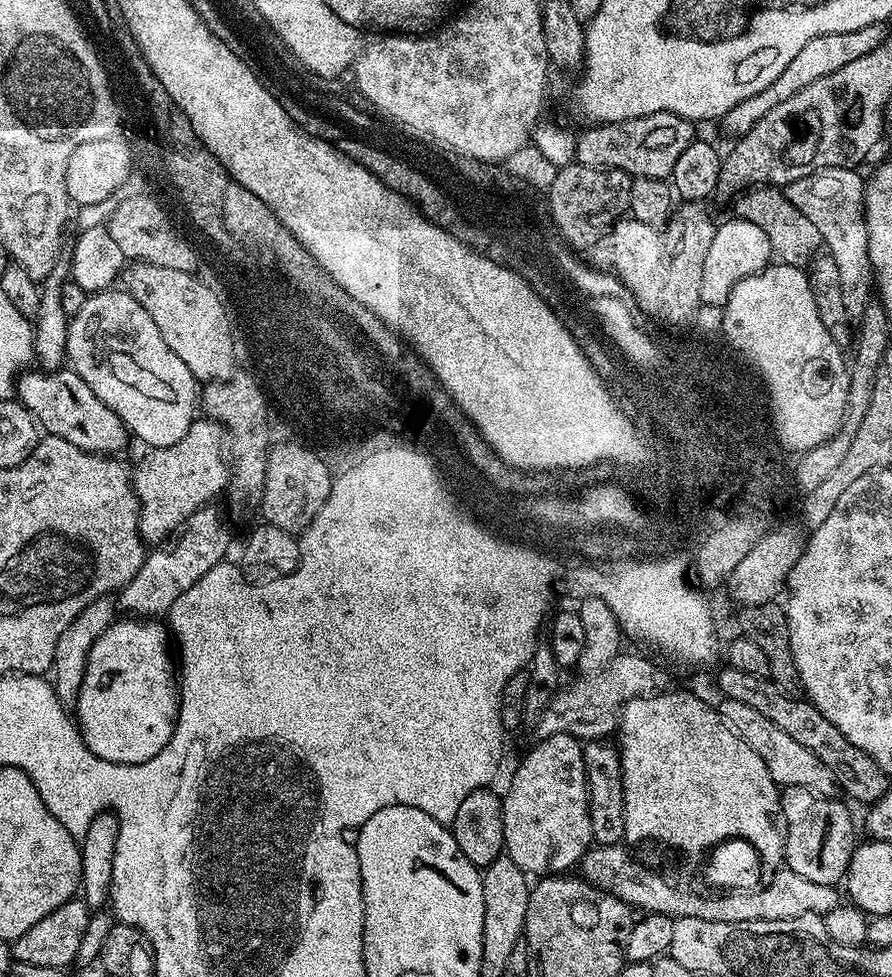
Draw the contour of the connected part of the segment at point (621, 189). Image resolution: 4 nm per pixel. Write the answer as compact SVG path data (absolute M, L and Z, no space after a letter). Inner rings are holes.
M561 167L554 182L546 189L547 211L557 218L567 233L564 244L573 250L591 249L608 233L609 228L631 209L630 190L633 177L613 168Z

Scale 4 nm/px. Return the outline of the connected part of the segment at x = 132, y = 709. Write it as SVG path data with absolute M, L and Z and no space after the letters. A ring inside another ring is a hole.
M152 618L124 619L128 620L114 619L107 630L93 642L93 646L89 650L88 660L85 662L85 676L82 678L81 688L77 692L74 703L74 720L79 727L80 736L84 739L85 746L98 758L106 758L106 762L118 762L119 764L141 764L150 758L154 758L154 754L158 754L158 750L162 750L162 746L166 746L166 742L170 742L178 711L178 680L174 675L173 657L172 660L168 657L168 640L170 644L170 636L165 625L163 623L160 625L160 622Z

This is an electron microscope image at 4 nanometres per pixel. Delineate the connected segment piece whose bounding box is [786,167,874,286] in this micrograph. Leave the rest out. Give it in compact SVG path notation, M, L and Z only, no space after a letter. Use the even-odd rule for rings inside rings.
M855 167L850 168L823 168L812 172L809 176L799 176L794 182L786 185L787 196L807 218L821 232L823 247L834 258L838 270L841 272L841 282L844 286L860 284L863 280L871 281L874 273L868 262L868 235L866 234L866 218L864 217L864 190L866 187L865 177L856 173Z

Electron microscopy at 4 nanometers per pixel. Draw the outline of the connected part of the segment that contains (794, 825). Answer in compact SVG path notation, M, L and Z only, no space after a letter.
M790 786L781 791L779 815L784 833L783 863L794 870L794 874L810 878L810 882L836 886L848 875L852 851L858 843L856 828L846 805L815 796L812 791L811 787L802 786Z

